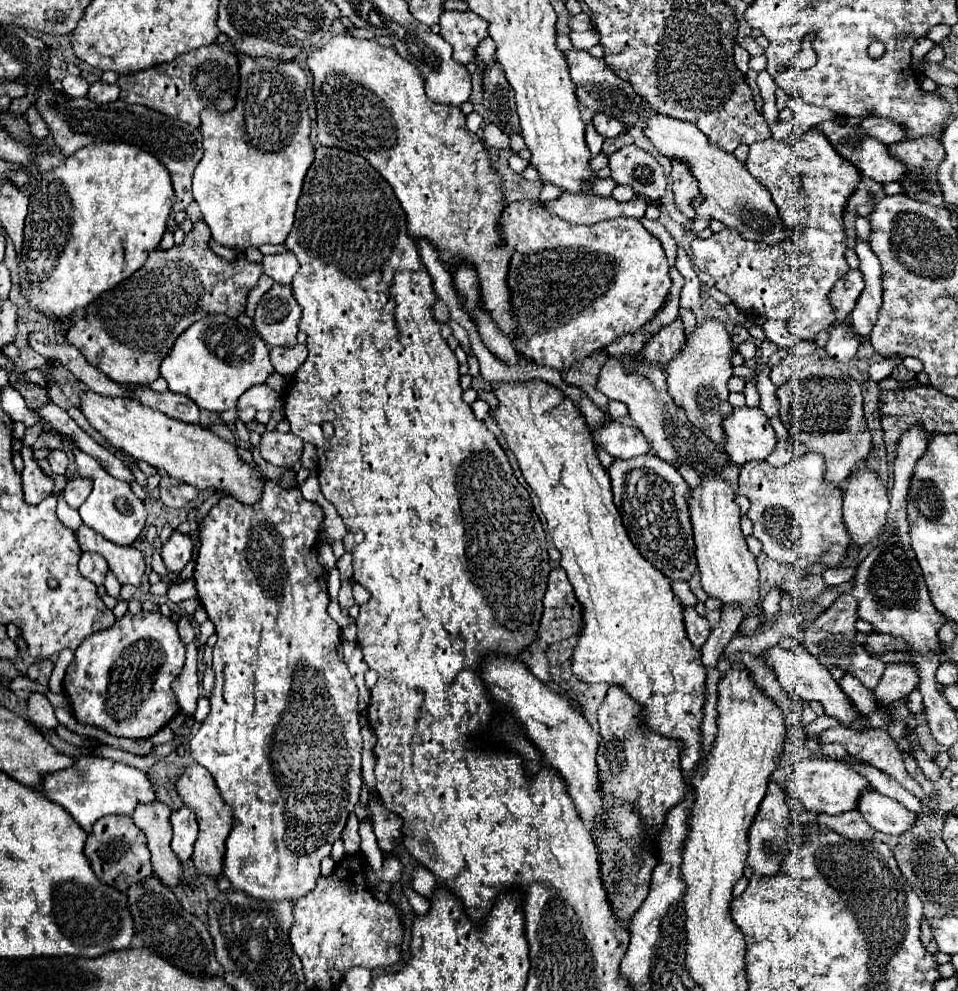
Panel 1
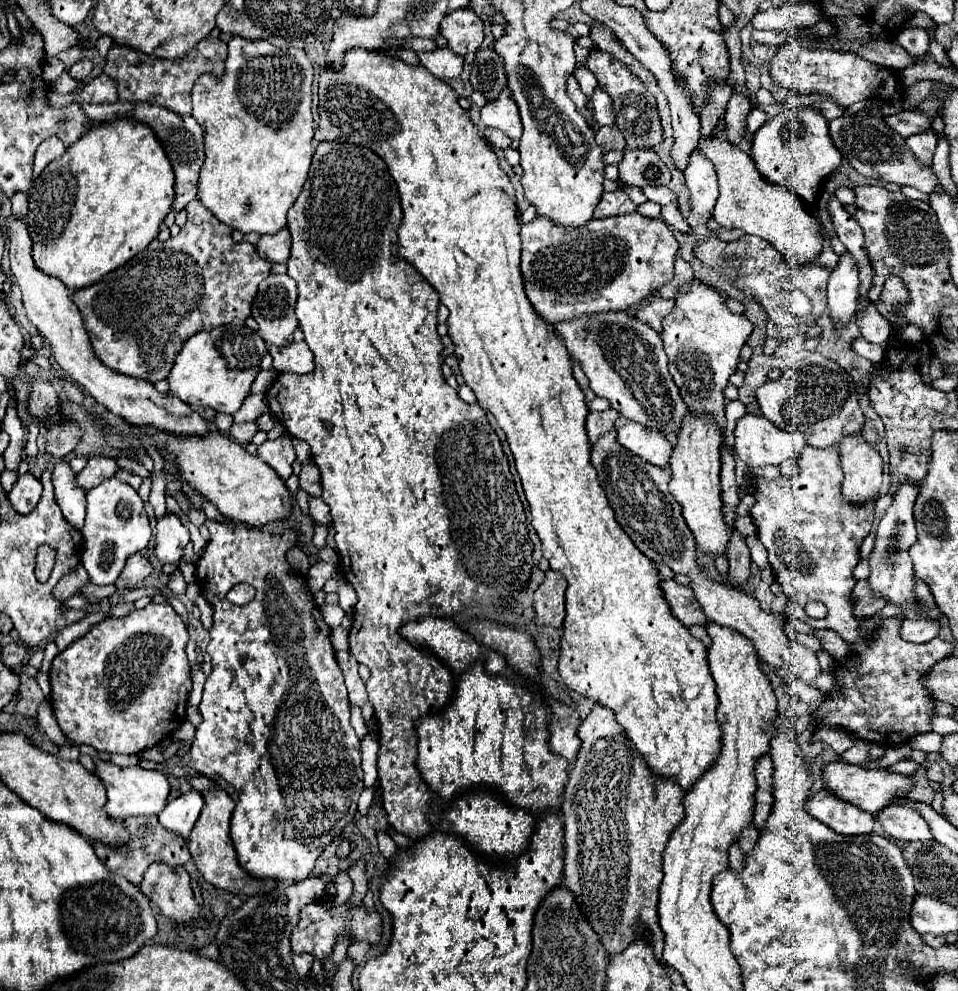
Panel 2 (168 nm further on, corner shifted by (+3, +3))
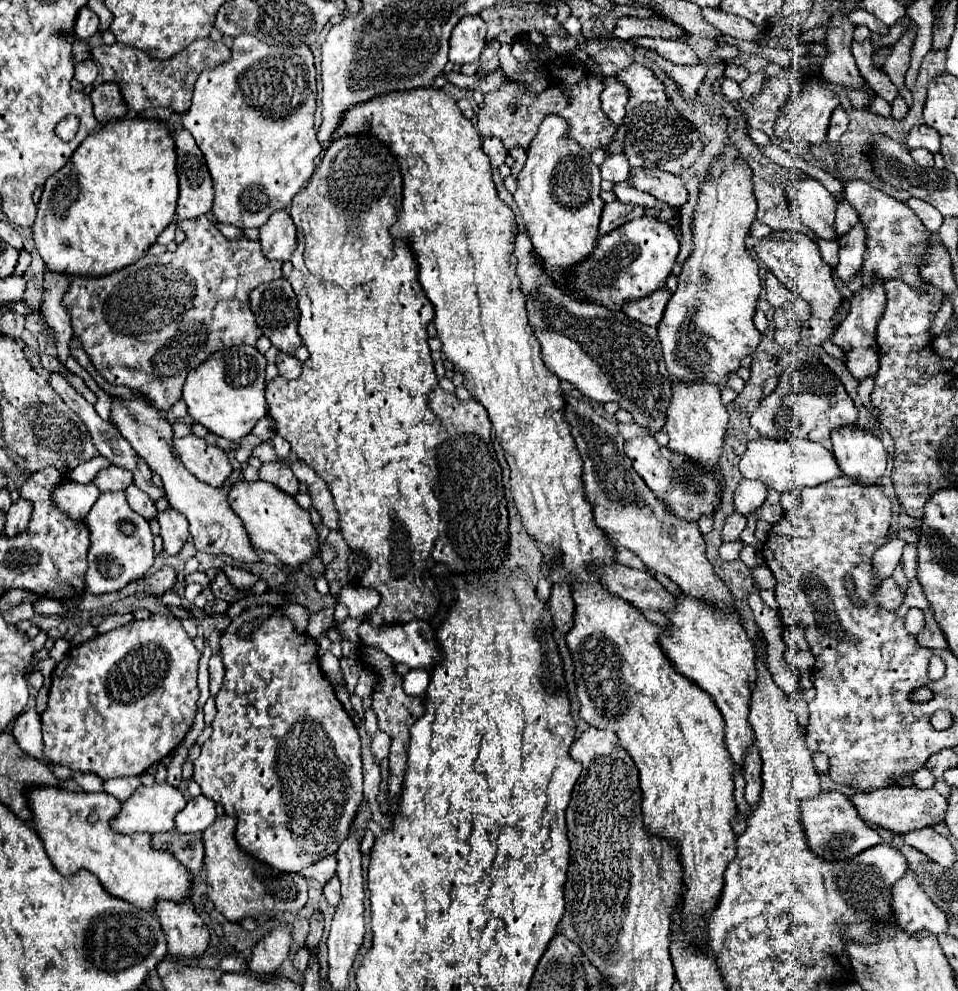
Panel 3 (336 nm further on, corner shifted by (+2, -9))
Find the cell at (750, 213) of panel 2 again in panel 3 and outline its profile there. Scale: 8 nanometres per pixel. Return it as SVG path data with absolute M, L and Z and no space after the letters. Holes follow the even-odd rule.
M777 231L763 237L761 243L755 247L755 253L773 271L773 275L781 283L785 283L793 293L801 295L805 301L811 303L813 317L805 323L805 327L801 331L801 343L805 347L817 347L823 341L827 341L831 337L833 329L837 327L833 323L833 315L835 315L835 309L841 305L841 295L833 283L833 269L823 261L819 247L811 237L807 237L803 233L795 233L785 241L775 241L773 239L775 235L777 235Z

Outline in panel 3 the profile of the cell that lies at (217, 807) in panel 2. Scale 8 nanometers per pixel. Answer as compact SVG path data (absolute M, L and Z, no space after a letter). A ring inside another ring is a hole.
M229 815L217 817L217 821L203 831L205 843L205 871L207 871L207 895L229 921L241 921L245 917L259 917L263 913L297 913L307 901L307 881L297 873L279 873L265 863L259 863L251 855L245 855L235 841L235 819Z

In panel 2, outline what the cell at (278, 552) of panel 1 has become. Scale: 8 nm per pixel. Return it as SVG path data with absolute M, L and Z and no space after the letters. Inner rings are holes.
M206 519L204 523L210 529L210 541L196 565L196 583L202 591L202 595L214 605L214 625L210 629L210 643L206 647L208 655L212 657L212 675L206 681L202 703L200 703L200 713L204 717L202 725L196 729L196 739L190 745L190 767L196 769L200 775L214 779L224 787L230 797L236 801L236 811L232 815L232 827L230 827L230 837L234 841L234 849L238 853L240 865L254 877L264 877L264 879L278 879L278 881L300 881L304 879L312 869L320 853L324 851L326 845L334 841L334 837L342 835L344 827L354 819L356 815L356 803L360 797L360 791L364 789L362 785L362 759L360 759L360 739L356 737L352 725L350 725L350 701L348 701L348 691L344 685L342 671L336 663L334 649L330 643L330 627L324 623L320 609L314 603L314 597L306 585L306 579L300 577L290 569L286 563L284 555L290 547L296 543L296 533L286 531L284 535L270 535L268 531L262 529L252 529L248 525L236 525L234 529ZM238 583L250 583L256 587L256 597L252 603L238 607L228 601L228 591L238 585Z

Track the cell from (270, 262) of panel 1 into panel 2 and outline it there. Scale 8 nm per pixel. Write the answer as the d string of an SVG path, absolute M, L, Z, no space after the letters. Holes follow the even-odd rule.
M282 227L274 235L260 237L256 249L262 259L268 259L272 263L286 263L288 255L290 255L290 241L292 241L292 237L290 237L288 227Z

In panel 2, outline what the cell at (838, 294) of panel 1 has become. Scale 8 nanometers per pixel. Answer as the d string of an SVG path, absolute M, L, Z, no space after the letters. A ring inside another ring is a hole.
M844 251L832 269L830 281L828 281L828 307L832 311L832 319L836 327L852 321L856 311L856 297L858 297L858 265L856 259Z

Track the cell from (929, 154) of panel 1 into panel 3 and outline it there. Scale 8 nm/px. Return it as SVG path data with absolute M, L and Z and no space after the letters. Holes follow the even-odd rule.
M913 149L911 151L911 157L915 159L917 165L921 167L933 167L933 153L925 151L925 149Z

